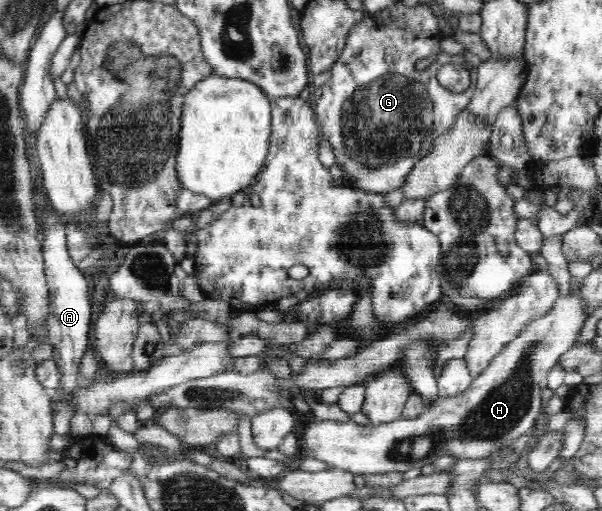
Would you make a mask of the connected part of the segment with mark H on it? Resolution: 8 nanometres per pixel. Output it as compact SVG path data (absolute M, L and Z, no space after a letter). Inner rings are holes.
M570 292L567 296L559 296L559 298L554 302L552 309L545 313L540 319L535 319L533 322L530 322L524 331L520 332L520 335L517 335L516 338L512 339L510 343L507 343L499 352L498 355L495 355L490 361L488 367L486 367L485 371L482 371L482 374L479 377L474 378L474 381L470 383L470 387L466 389L466 391L462 391L460 395L454 395L454 397L438 397L438 399L434 399L434 403L428 403L426 409L418 415L418 417L414 417L414 419L404 419L400 418L388 423L379 423L372 424L369 423L367 425L359 425L352 420L348 422L342 421L334 421L334 420L310 420L308 425L305 428L304 434L302 435L302 439L300 441L301 446L301 454L304 457L314 457L314 459L319 459L324 463L327 463L331 467L336 467L338 469L342 469L344 471L348 471L352 474L378 474L378 473L390 473L392 471L403 473L406 470L412 469L413 467L424 467L424 465L428 465L428 463L434 463L441 454L456 456L457 458L466 458L466 459L482 459L488 457L493 451L500 449L502 447L506 447L510 445L514 441L514 439L518 439L518 437L522 437L525 433L528 433L532 427L534 427L534 421L536 421L536 417L540 415L540 411L542 409L542 398L541 391L547 385L547 376L549 372L553 370L553 368L559 363L559 359L562 354L565 354L571 347L574 345L574 341L580 337L580 331L582 331L582 325L584 325L584 321L586 321L586 308L584 308L584 300L580 298L580 294L575 292Z

